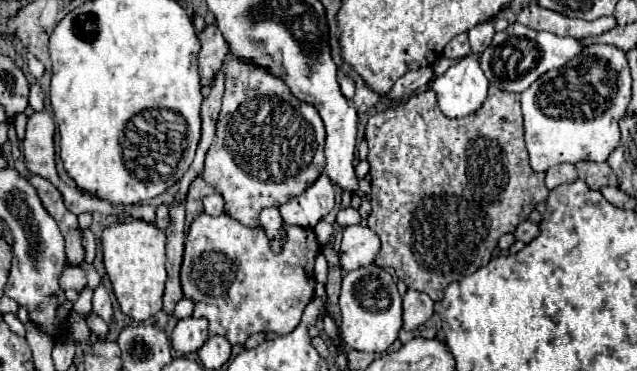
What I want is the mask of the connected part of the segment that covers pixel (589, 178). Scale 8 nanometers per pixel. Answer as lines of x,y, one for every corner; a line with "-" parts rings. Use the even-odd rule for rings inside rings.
582,163
582,181
586,181
590,189
618,185
616,175
610,171
608,163

